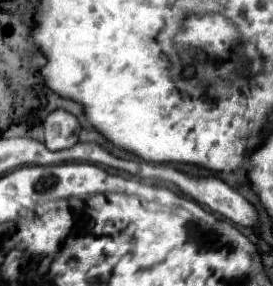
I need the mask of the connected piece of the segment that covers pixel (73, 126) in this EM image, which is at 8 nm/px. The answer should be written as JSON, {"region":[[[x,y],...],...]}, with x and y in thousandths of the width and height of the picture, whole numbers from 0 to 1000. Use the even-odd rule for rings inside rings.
{"region":[[[205,381],[161,416],[161,465],[168,465],[168,514],[183,528],[249,521],[286,500],[293,430],[278,402],[234,381]]]}

